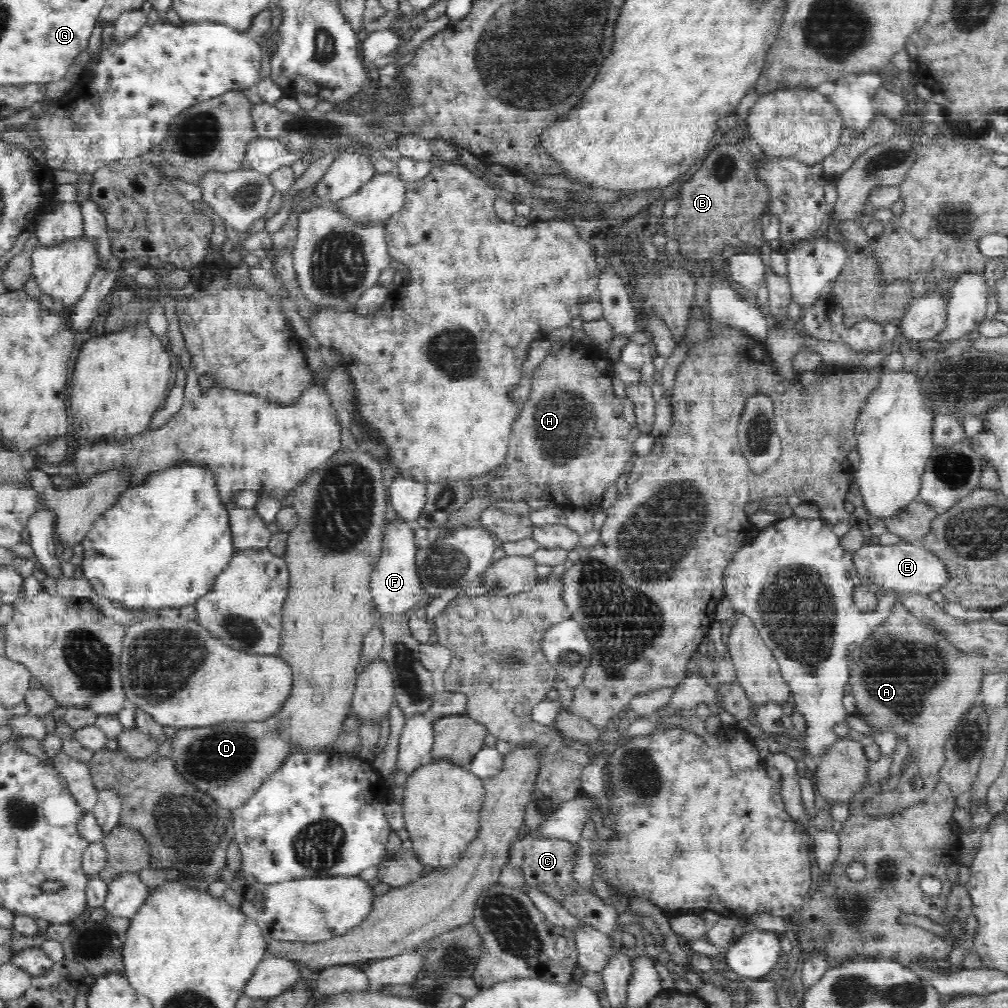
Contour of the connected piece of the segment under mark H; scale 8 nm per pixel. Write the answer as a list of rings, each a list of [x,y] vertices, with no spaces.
[[[570,341],[566,343],[560,350],[556,352],[547,352],[546,358],[537,366],[531,378],[531,391],[529,393],[530,400],[524,404],[524,410],[520,414],[520,418],[516,420],[516,424],[512,426],[512,434],[510,434],[509,452],[506,459],[503,461],[502,467],[504,468],[504,476],[500,474],[498,478],[486,483],[483,492],[488,495],[488,499],[494,502],[498,500],[514,500],[524,502],[528,498],[536,498],[543,501],[550,501],[550,504],[556,505],[559,508],[566,509],[592,509],[598,506],[601,502],[606,488],[614,482],[621,483],[626,475],[626,469],[629,468],[632,459],[634,458],[631,442],[623,431],[619,430],[618,424],[627,424],[622,417],[622,400],[619,399],[614,392],[612,381],[613,377],[613,362],[608,358],[606,352],[600,352],[598,348],[592,344],[584,344],[581,342]]]

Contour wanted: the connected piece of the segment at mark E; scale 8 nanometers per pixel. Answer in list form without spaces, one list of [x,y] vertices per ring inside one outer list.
[[[902,540],[894,545],[868,543],[853,551],[852,555],[858,574],[861,574],[862,585],[894,592],[898,600],[904,594],[936,596],[939,588],[950,582],[944,563],[921,543],[915,544]]]

